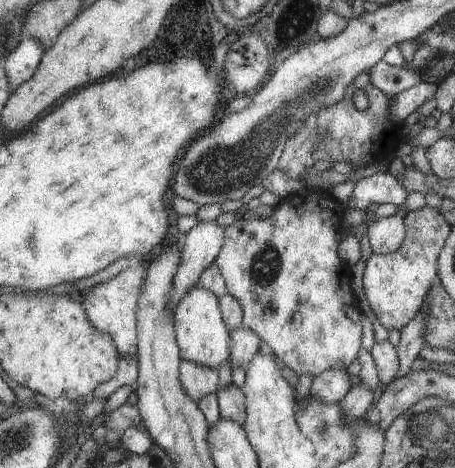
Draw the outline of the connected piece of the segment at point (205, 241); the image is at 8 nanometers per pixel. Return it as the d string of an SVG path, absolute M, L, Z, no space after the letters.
M215 221L200 222L185 233L181 261L174 275L173 290L170 291L170 309L175 311L182 295L197 285L201 273L214 264L224 243L224 228Z

